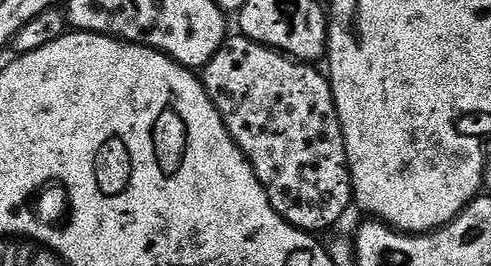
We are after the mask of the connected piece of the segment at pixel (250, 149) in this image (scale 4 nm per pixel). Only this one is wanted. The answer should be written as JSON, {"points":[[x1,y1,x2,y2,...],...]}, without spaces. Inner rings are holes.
{"points":[[241,33,231,34,223,43,222,47,214,56,212,56,205,67,201,68,200,78,202,87,208,93,208,97,214,102,214,108,220,113,228,133,234,138,234,144,242,150,242,156,250,163,250,168,254,171,254,176,260,181,260,185,266,191,267,197,270,198,272,209,286,223,297,227,299,231,307,233,319,233,326,231,333,223,338,223,342,219,342,214,352,207,352,192,350,189,350,167,346,163,346,146,344,145,344,133,340,125,338,110,334,104,334,94,330,88,330,80,325,74,322,75,317,71,317,66,311,65,306,61,299,61,289,55,282,54,272,47,265,47,262,43,257,43,246,38]]}

